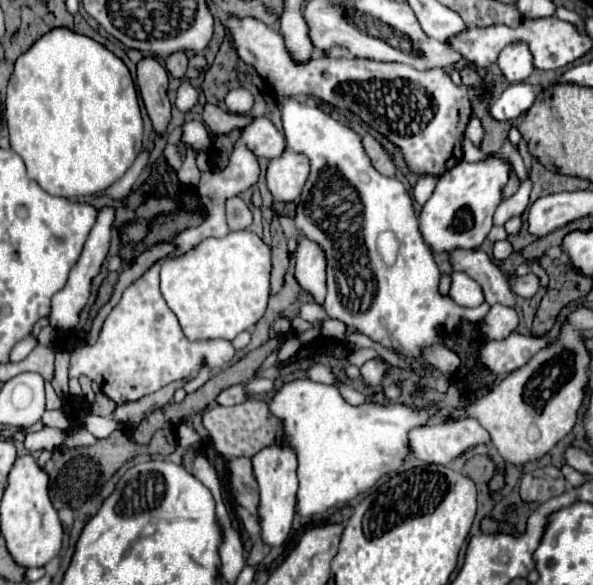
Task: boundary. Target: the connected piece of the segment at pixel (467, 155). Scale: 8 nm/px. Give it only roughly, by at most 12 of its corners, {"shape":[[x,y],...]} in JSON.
{"shape":[[469,137],[462,141],[463,160],[477,162],[487,158]]}

